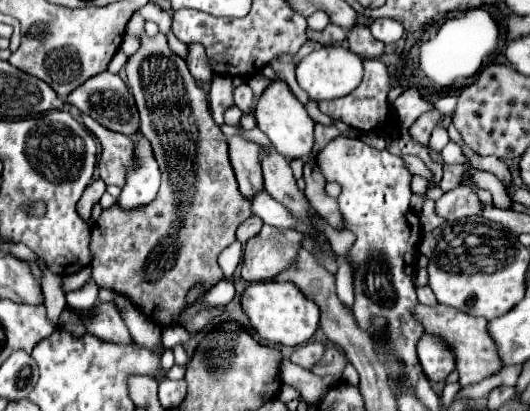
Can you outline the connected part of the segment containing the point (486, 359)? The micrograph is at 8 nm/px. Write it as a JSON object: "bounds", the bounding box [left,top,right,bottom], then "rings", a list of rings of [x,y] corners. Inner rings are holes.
{"bounds":[411,303,501,387],"rings":[[[441,303],[427,307],[427,305],[415,305],[411,311],[413,319],[423,325],[423,331],[429,335],[437,335],[445,341],[445,345],[453,351],[455,357],[455,369],[459,371],[459,383],[461,387],[469,383],[479,383],[485,379],[485,375],[501,371],[501,361],[497,359],[497,353],[493,351],[493,343],[489,343],[489,335],[485,335],[487,321],[481,317],[465,315],[463,311],[457,311],[455,307],[445,307]]]}

